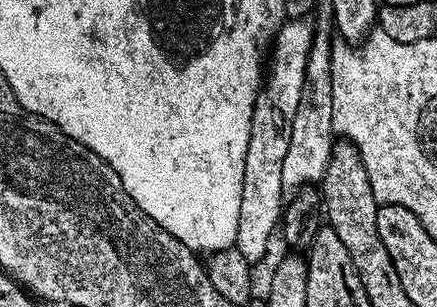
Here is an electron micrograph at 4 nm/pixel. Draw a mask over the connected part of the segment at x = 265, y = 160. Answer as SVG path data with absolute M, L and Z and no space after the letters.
M288 19L280 24L279 31L270 48L270 66L266 78L256 97L252 110L252 128L250 129L250 145L246 149L246 165L244 166L244 184L242 185L242 213L238 217L238 233L234 246L246 257L250 264L258 261L268 251L268 230L275 228L282 218L282 196L280 194L280 170L282 157L286 157L288 130L292 128L294 113L298 113L300 95L304 92L304 74L306 73L307 54L310 53L313 24L308 19Z

